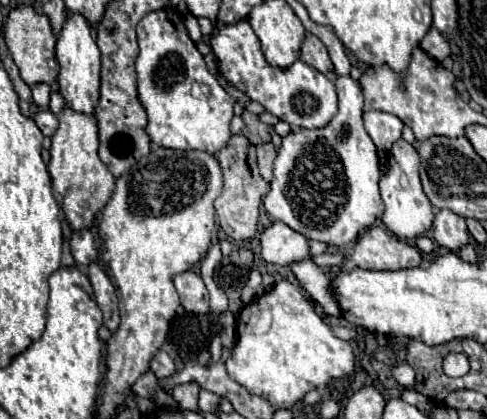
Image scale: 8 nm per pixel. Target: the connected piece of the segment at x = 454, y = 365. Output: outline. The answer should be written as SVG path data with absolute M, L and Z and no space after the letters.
M449 353L445 357L445 363L443 363L443 369L449 377L461 377L469 371L469 361L463 353Z

